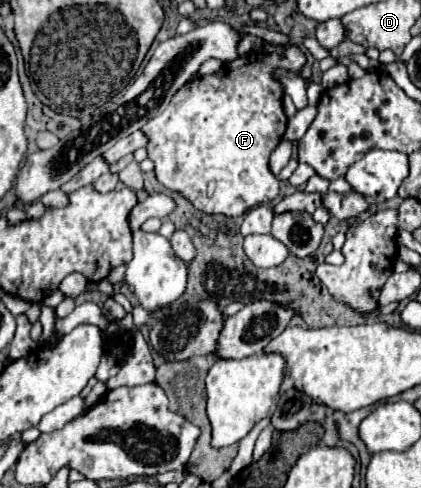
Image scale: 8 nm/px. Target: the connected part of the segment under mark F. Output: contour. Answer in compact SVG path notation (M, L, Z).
M288 44L282 52L252 52L248 56L238 56L236 60L224 64L216 74L194 78L184 84L172 96L168 108L142 128L148 138L148 158L156 164L156 178L168 190L180 192L206 214L224 214L238 218L252 206L268 204L274 200L278 196L280 180L270 172L268 158L280 144L288 122L282 104L284 84L274 74L276 70L284 68L300 76L304 64L304 52L296 44Z

